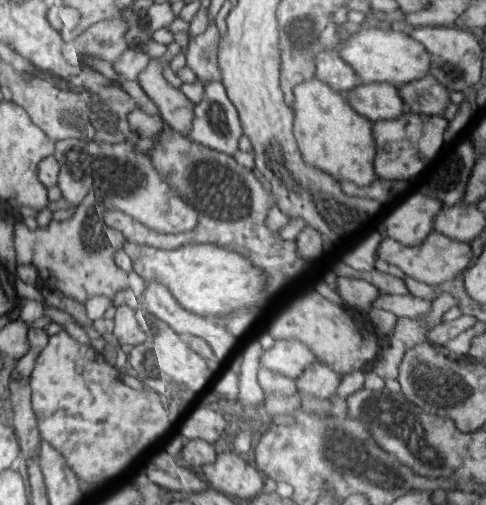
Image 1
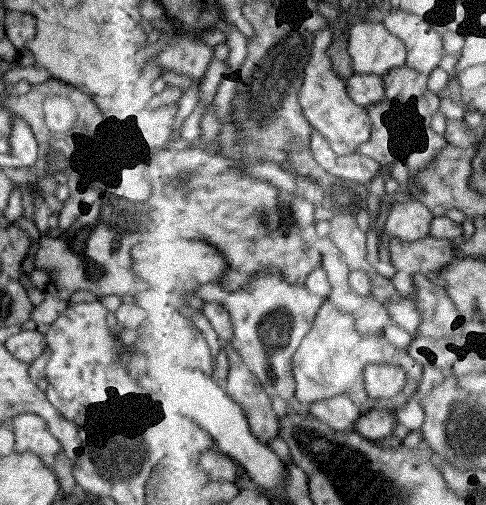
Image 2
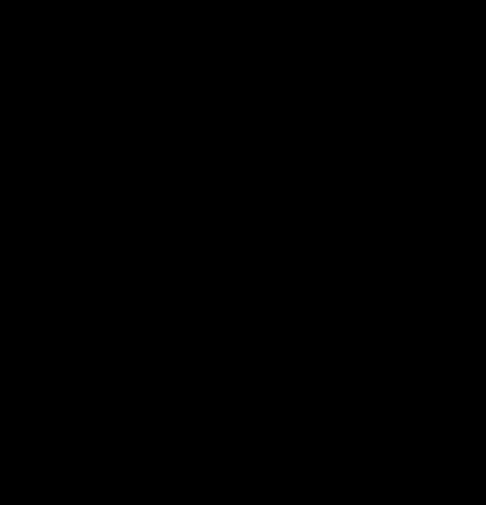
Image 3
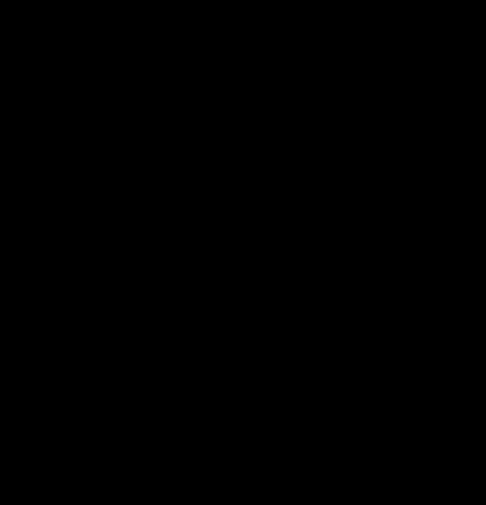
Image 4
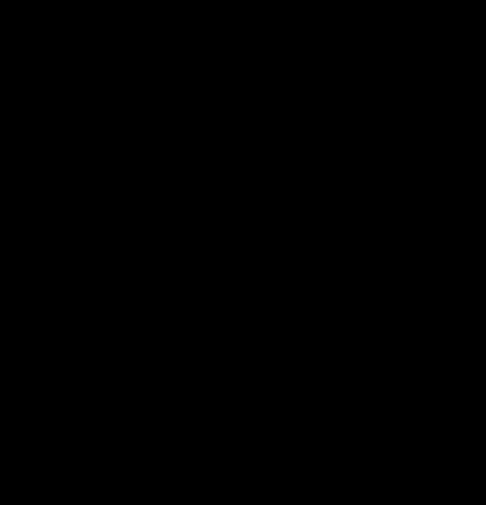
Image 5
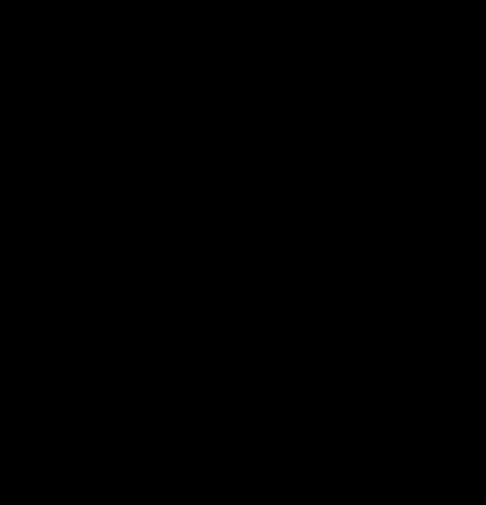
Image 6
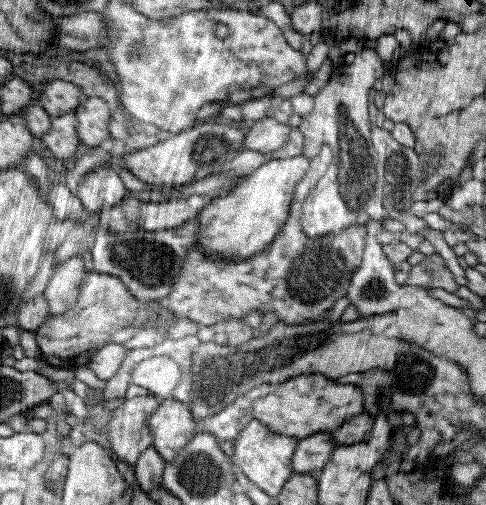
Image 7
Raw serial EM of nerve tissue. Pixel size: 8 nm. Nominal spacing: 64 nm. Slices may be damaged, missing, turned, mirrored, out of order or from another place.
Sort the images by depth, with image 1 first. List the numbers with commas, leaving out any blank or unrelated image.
1, 7, 2

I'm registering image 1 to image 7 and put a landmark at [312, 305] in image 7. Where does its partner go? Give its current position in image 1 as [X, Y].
[252, 183]

